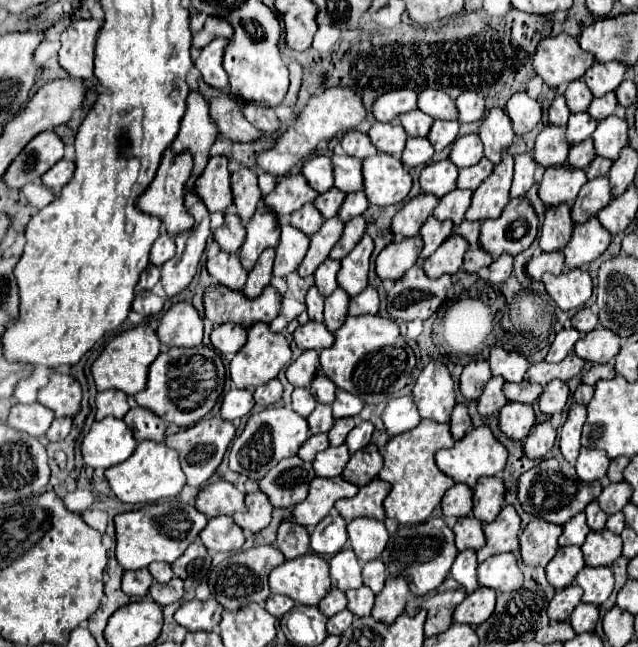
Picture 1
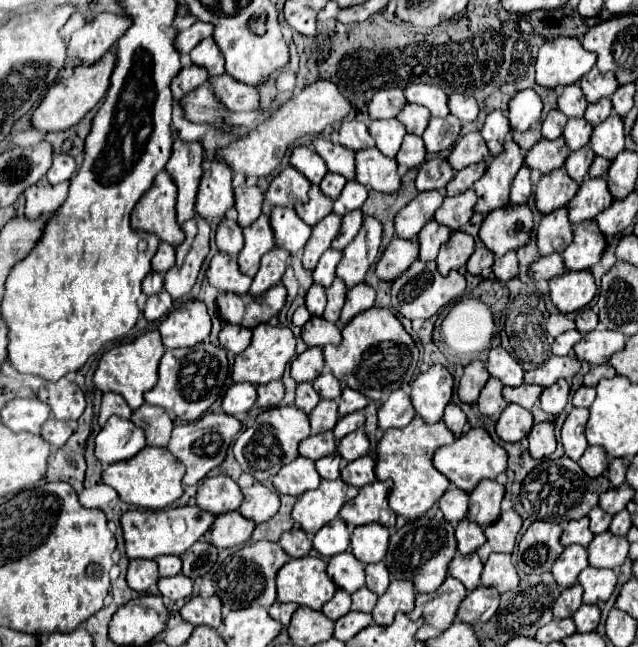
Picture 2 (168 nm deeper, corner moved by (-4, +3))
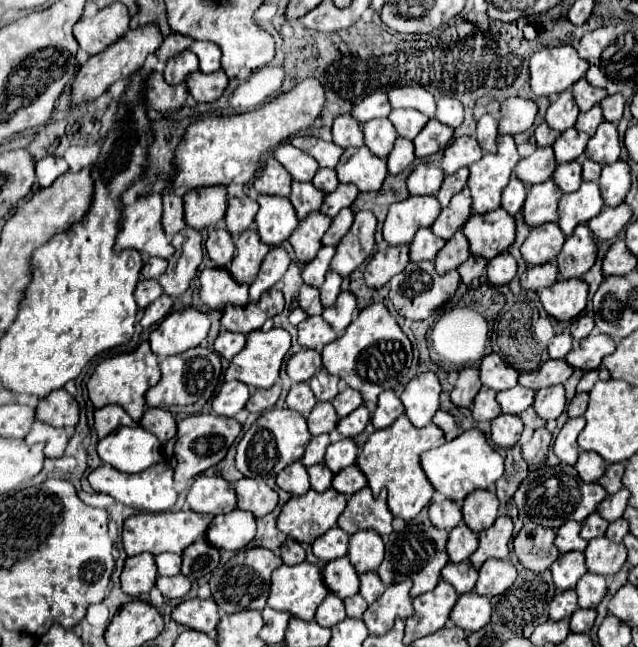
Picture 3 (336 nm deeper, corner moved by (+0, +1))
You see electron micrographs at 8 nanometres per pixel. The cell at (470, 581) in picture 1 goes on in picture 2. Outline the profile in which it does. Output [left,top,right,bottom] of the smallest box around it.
[449,552,483,592]

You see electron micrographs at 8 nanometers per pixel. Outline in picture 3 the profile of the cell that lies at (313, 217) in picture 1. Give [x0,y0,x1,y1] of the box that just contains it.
[289,182,325,220]

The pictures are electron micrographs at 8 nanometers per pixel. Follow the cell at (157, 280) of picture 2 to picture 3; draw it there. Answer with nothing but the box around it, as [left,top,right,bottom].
[135,278,161,308]

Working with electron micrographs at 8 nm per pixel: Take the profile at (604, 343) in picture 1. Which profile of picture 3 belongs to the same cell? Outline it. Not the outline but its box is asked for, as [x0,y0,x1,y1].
[567,334,617,370]

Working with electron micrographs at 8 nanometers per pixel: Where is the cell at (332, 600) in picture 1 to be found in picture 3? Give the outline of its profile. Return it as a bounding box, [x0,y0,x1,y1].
[315,594,345,628]

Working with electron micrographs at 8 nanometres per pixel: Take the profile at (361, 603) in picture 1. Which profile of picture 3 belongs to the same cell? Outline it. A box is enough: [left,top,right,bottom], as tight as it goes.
[345,594,367,618]

